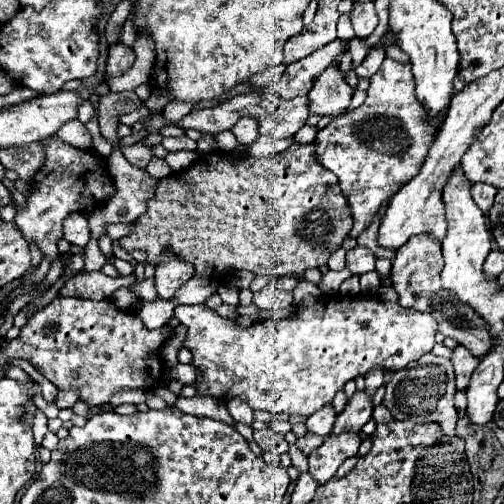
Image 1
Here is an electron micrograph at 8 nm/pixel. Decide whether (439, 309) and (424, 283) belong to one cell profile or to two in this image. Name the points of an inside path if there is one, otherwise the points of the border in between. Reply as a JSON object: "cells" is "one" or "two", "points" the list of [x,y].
{"cells":"one","points":[[433,297]]}

